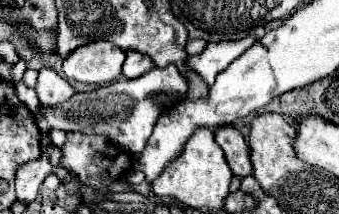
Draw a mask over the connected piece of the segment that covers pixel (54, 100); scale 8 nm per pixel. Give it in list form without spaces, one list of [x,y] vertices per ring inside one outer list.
[[[49,68],[39,70],[35,90],[41,104],[49,108],[59,108],[59,104],[63,104],[75,94],[75,88],[65,78],[61,78],[55,70],[49,70]]]

